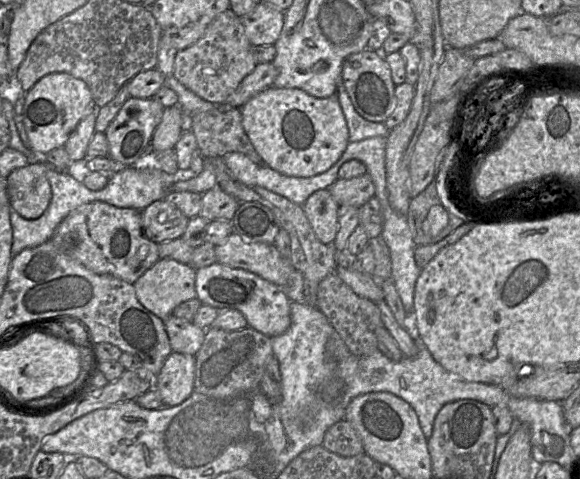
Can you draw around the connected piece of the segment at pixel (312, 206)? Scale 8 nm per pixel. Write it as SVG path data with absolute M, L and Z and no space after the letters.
M329 189L314 192L303 204L306 217L317 238L325 245L331 245L336 239L340 206L332 197Z

